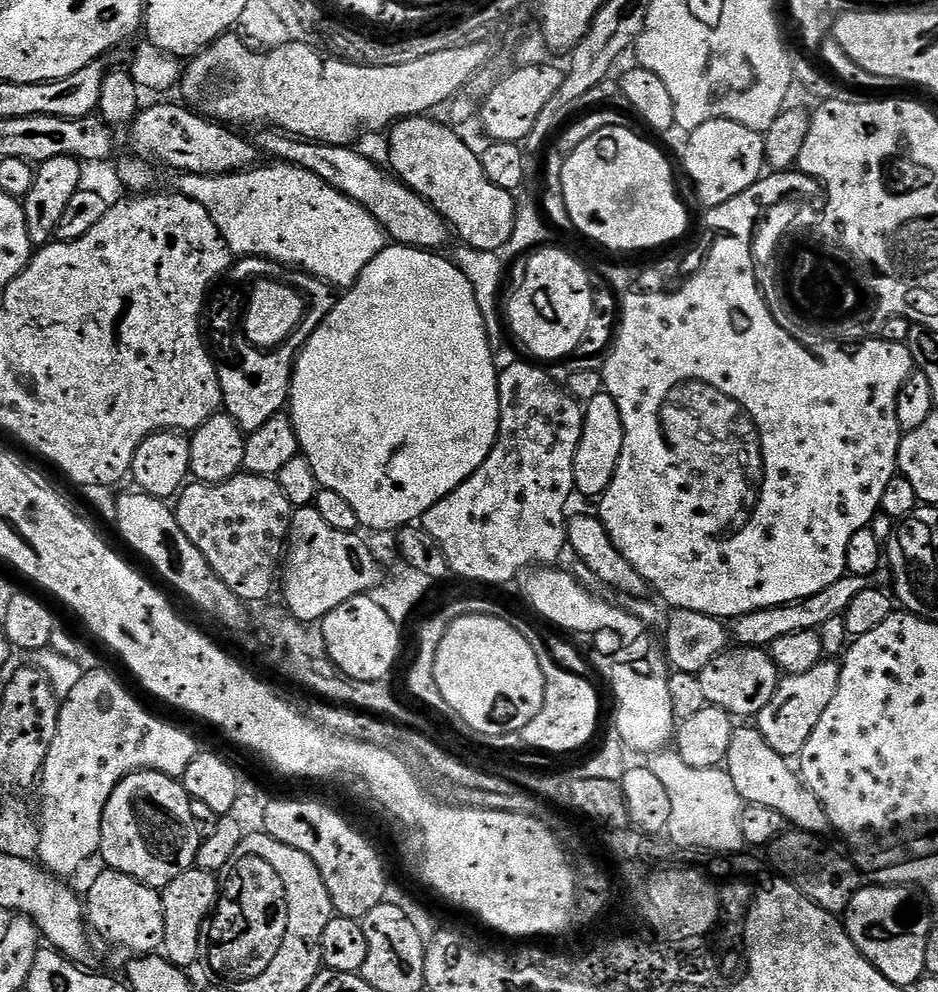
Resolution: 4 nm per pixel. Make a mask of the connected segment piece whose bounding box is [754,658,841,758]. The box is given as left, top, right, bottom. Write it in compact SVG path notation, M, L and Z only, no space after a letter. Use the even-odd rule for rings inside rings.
M825 658L806 670L806 674L785 675L780 685L774 690L774 698L762 706L762 710L754 717L754 726L766 738L766 746L785 758L799 757L802 746L810 742L810 734L814 734L814 726L822 718L826 706L834 699L834 693L840 685L839 659Z

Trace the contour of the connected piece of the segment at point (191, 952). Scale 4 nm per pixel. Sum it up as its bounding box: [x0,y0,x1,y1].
[160,866,220,970]

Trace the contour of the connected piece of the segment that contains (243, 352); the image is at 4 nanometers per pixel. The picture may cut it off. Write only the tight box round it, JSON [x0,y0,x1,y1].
[206,280,338,434]

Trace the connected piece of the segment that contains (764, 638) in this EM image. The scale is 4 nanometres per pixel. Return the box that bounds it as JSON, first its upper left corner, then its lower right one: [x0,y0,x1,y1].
[730,574,869,649]

